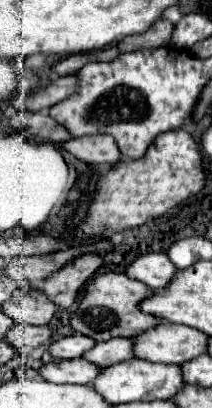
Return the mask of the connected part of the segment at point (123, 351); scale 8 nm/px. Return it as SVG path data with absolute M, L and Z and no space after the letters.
M110 339L106 343L96 343L82 357L86 357L90 363L96 363L98 367L108 367L108 365L134 357L132 341L130 339Z

